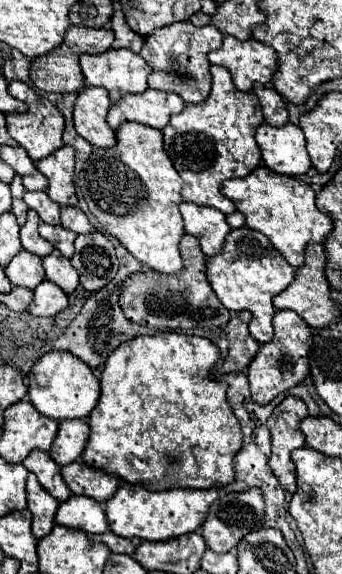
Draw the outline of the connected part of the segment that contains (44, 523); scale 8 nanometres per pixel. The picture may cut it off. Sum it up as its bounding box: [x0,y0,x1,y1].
[26,473,60,539]

